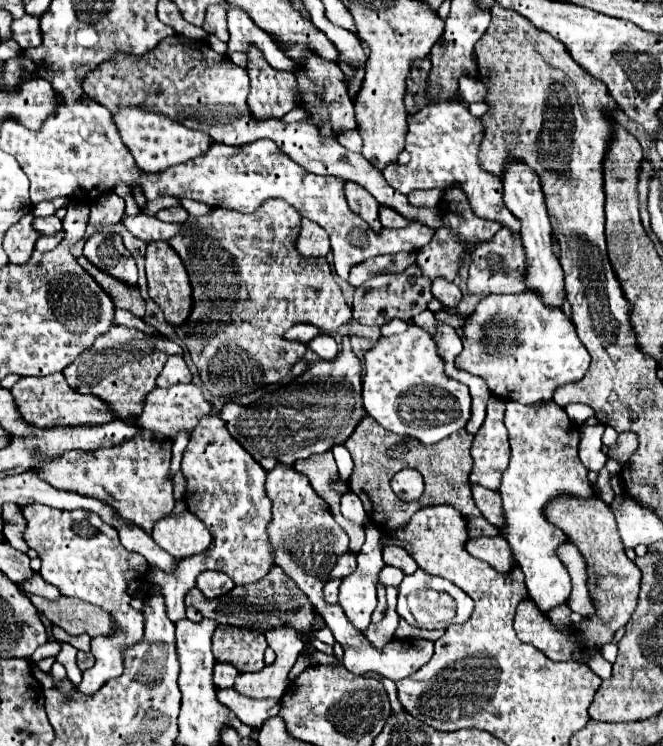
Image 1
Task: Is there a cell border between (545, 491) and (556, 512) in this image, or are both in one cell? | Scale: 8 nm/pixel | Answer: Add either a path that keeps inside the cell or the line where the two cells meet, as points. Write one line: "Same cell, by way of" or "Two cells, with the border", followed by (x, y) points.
Two cells, with the border (569, 541), (563, 530), (556, 528), (556, 525), (548, 522), (544, 514), (544, 508), (547, 507), (548, 502), (561, 496), (585, 499), (593, 497)

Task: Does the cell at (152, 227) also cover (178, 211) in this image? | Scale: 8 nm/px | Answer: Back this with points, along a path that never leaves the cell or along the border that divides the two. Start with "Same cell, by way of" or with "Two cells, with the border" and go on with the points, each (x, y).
Two cells, with the border (155, 216), (156, 218), (158, 218), (158, 220), (164, 222), (178, 223), (184, 225)

